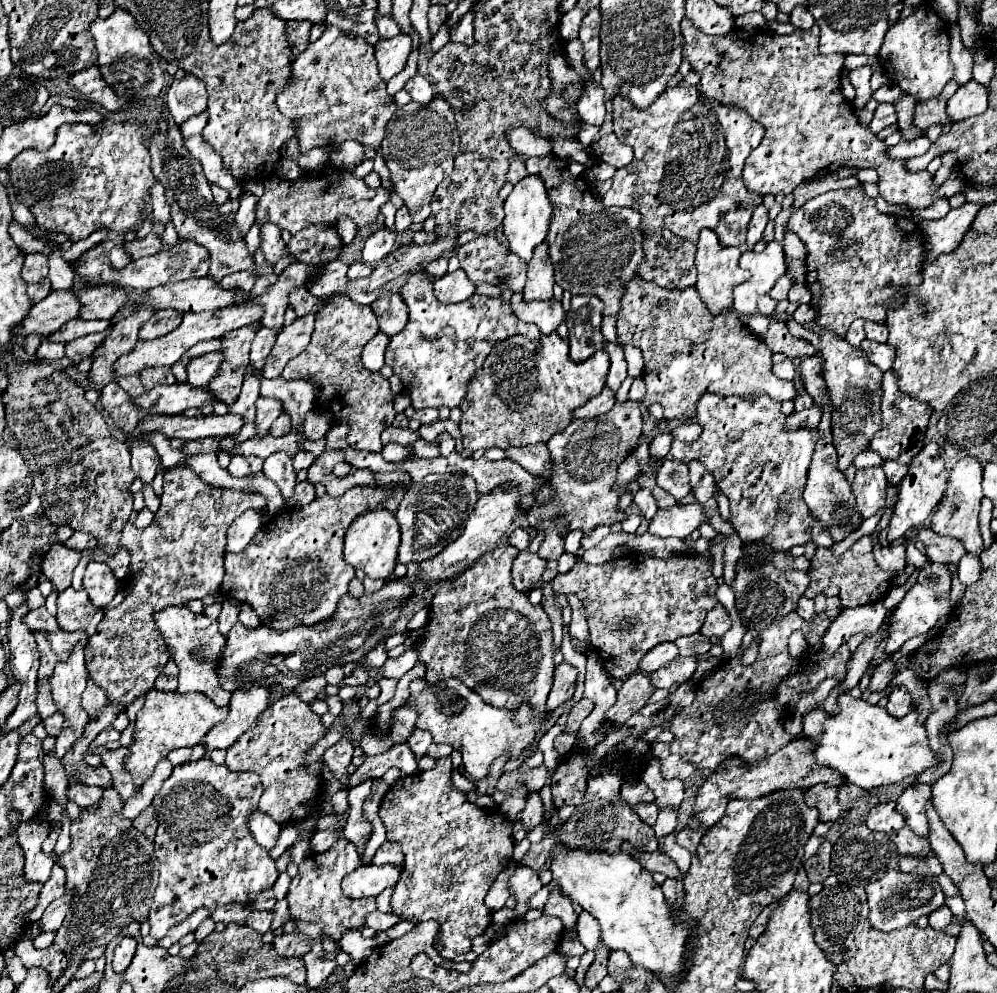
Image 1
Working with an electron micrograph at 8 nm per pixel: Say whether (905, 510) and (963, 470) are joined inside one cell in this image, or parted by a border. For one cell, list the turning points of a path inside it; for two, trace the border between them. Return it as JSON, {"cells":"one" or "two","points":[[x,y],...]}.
{"cells":"two","points":[[938,506],[941,503],[944,493],[946,492],[949,474]]}

